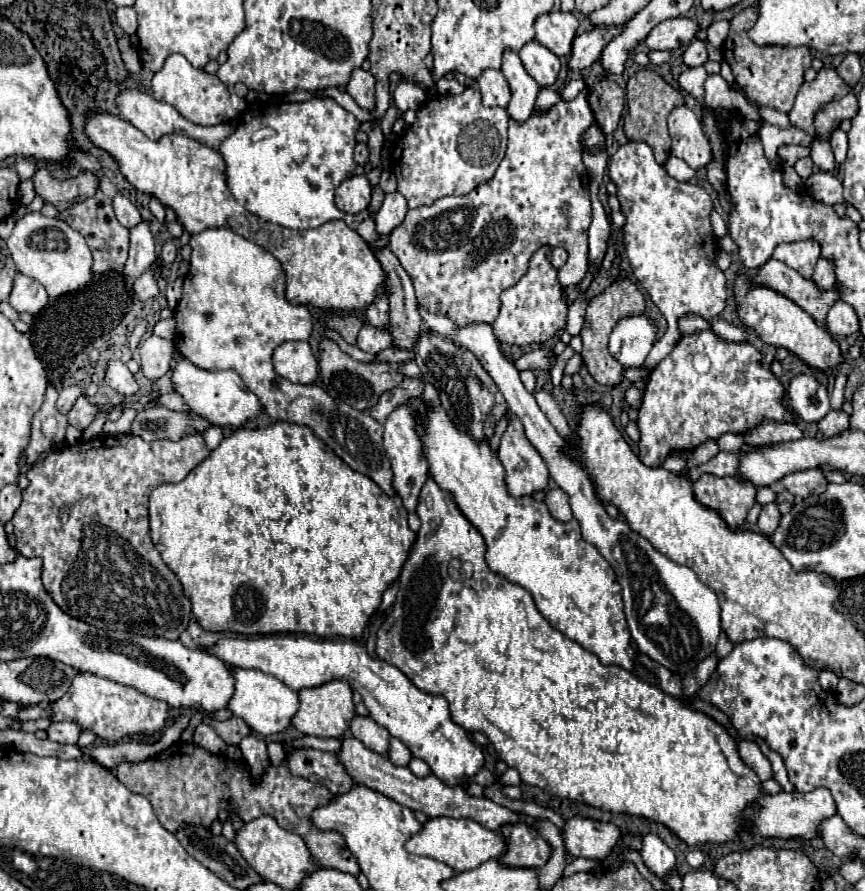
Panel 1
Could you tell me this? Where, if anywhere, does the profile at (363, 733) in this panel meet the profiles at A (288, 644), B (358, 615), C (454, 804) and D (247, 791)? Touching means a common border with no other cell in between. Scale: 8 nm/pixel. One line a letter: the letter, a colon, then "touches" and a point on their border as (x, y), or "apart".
A: touches (380, 724)
B: apart
C: touches (367, 746)
D: apart

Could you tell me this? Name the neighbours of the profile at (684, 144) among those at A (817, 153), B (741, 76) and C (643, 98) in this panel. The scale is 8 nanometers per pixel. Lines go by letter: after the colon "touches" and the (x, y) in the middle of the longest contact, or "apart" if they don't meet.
A: apart
B: apart
C: touches (668, 128)

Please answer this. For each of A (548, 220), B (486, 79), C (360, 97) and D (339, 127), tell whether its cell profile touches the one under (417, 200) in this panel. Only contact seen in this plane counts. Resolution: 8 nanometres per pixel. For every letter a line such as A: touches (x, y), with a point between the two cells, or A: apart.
A: touches (476, 186)
B: touches (483, 103)
C: apart
D: apart

